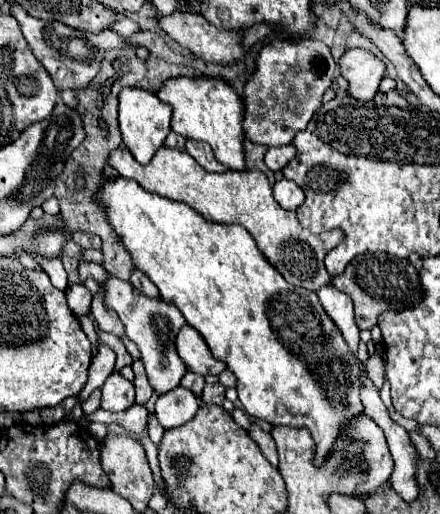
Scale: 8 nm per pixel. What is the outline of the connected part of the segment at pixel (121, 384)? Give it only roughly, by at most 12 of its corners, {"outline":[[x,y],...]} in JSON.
{"outline":[[113,372],[101,388],[101,408],[127,410],[135,402],[133,382]]}

